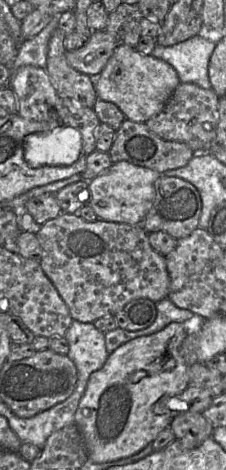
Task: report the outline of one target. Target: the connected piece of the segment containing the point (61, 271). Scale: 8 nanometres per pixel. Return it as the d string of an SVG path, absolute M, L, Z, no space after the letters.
M61 213L39 226L36 236L41 247L41 268L56 287L73 320L93 323L101 317L114 316L134 299L147 298L156 303L169 294L170 277L165 256L152 248L148 233L139 224L129 225L101 219L87 222L76 214Z

